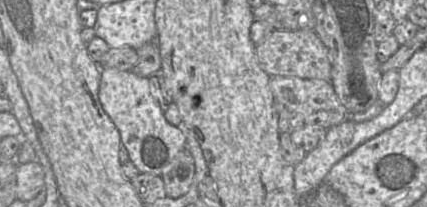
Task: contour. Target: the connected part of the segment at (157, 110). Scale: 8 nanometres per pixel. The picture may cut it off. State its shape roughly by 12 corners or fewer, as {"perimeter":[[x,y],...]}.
{"perimeter":[[101,68],[98,97],[142,173],[186,148],[148,78]]}

